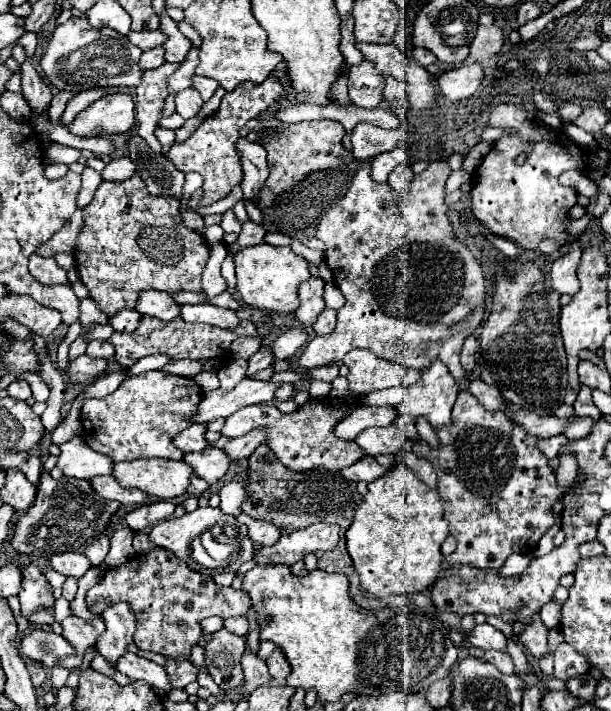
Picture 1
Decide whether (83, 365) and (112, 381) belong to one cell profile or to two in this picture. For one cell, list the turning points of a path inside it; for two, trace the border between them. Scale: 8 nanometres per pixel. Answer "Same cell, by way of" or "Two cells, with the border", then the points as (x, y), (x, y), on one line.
Two cells, with the border (85, 386), (89, 383), (92, 383), (93, 381), (96, 381), (99, 377), (102, 377), (105, 373), (108, 372)

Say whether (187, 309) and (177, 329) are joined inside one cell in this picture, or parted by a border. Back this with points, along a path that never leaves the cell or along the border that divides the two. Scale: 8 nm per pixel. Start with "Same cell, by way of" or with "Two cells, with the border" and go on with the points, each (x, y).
Two cells, with the border (181, 317), (182, 320), (185, 320), (186, 322), (206, 323), (212, 326), (218, 326), (218, 328), (225, 329), (236, 329), (241, 324), (241, 321)

